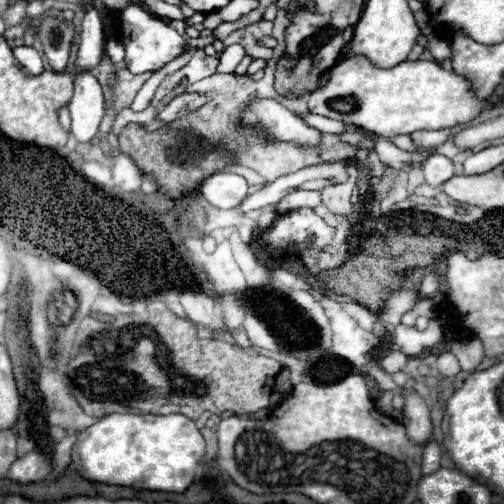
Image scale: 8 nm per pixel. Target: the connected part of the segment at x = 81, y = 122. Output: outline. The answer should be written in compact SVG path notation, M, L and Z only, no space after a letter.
M91 72L75 74L69 112L71 112L71 134L77 138L77 142L89 144L93 136L99 132L99 124L105 114L103 88Z

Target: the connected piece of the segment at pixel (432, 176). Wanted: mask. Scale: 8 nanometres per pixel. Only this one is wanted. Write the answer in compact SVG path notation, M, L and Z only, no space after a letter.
M433 154L423 164L425 182L431 186L441 186L445 180L449 180L455 174L453 162L441 154Z

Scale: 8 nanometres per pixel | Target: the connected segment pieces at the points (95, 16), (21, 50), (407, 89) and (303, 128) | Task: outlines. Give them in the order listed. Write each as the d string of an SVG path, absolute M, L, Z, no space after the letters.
M95 8L87 10L83 24L81 24L81 46L77 56L79 70L91 70L95 68L103 54L105 54L105 36L103 36L103 22Z
M17 46L17 48L13 48L13 54L15 54L19 64L29 74L37 76L37 74L43 72L43 58L41 58L41 54L35 48L31 48L31 46Z
M349 56L331 68L331 80L325 88L317 88L309 98L309 110L341 122L353 122L373 134L393 138L413 134L417 130L455 128L475 120L491 100L477 98L469 78L443 70L433 60L401 62L389 70L377 68L365 56Z
M253 100L245 108L245 122L257 124L263 136L293 142L297 146L317 146L321 132L307 126L299 116L275 100Z

